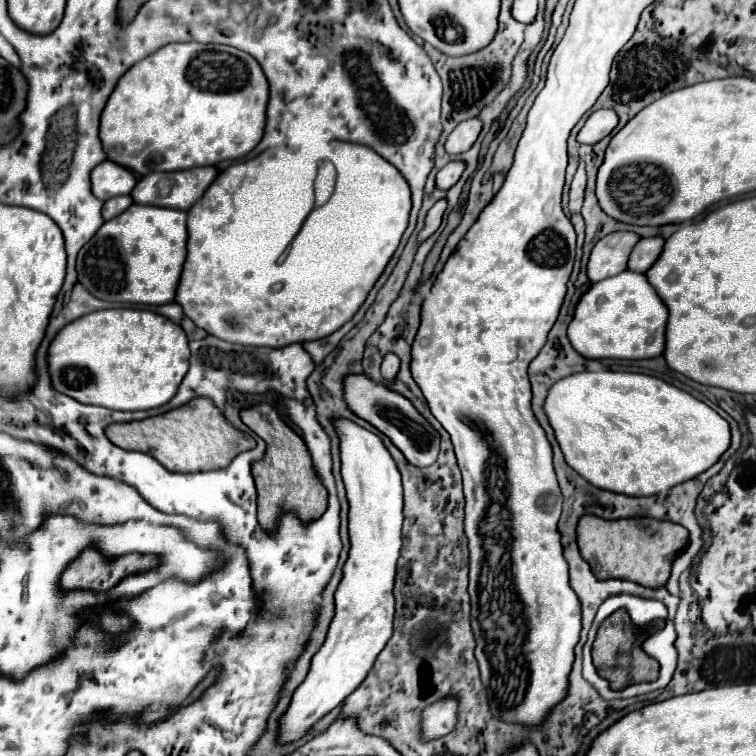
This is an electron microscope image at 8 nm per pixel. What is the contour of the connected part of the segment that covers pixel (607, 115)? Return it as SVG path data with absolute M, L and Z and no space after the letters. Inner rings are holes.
M598 109L598 111L594 111L586 119L584 127L580 129L578 143L586 143L586 145L598 143L606 135L610 135L610 131L616 127L616 123L618 123L618 117L616 117L616 113L612 109Z

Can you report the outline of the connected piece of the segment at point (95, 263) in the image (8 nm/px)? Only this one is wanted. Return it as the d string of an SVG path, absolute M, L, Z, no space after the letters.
M134 203L122 215L106 221L92 241L80 249L76 261L78 283L94 297L112 303L170 303L182 273L186 239L186 211Z

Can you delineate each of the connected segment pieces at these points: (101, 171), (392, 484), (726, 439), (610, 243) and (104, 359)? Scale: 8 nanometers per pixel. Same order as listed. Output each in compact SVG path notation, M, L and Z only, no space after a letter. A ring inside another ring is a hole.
M102 161L90 173L92 193L100 201L108 201L118 195L130 195L136 185L136 175L128 173L128 169L120 165L112 165L112 161Z
M336 421L342 453L342 479L348 495L350 551L342 569L342 581L334 593L334 619L324 645L310 661L304 681L296 687L288 709L278 719L278 743L286 745L304 737L326 713L338 707L368 675L376 655L392 637L394 575L400 557L402 529L402 479L396 461L382 439L360 425Z
M584 371L556 381L544 411L568 465L594 487L624 495L658 495L712 467L730 447L730 425L706 403L682 389L644 373Z
M618 231L610 233L608 237L600 239L588 259L588 279L590 283L598 283L602 279L614 277L622 271L626 271L626 259L632 251L632 245L636 245L640 237L636 233Z
M104 309L70 321L48 347L52 387L86 405L140 411L168 403L188 371L188 339L180 325L144 309Z

